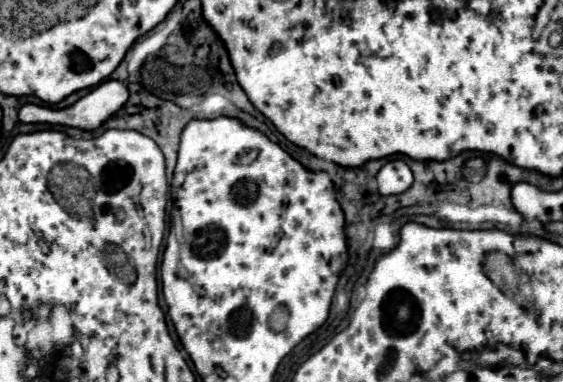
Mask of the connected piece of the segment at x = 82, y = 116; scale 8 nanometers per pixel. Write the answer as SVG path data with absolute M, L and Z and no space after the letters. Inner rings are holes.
M104 80L102 84L98 84L92 92L88 92L84 98L80 98L74 106L64 108L64 110L50 110L44 106L36 106L36 104L26 104L20 108L20 122L24 124L60 124L60 126L72 126L72 128L80 128L80 130L96 130L100 128L112 114L116 114L128 100L128 88L118 82L118 80Z

